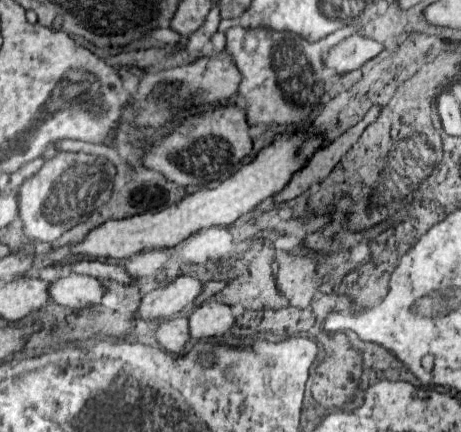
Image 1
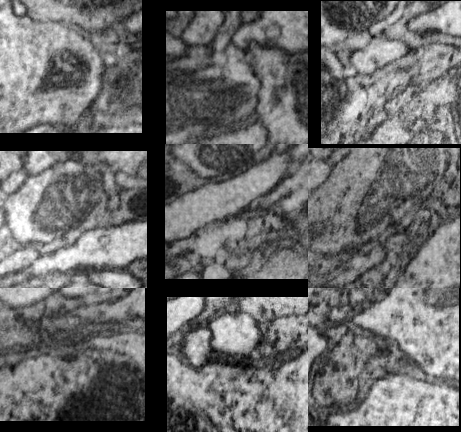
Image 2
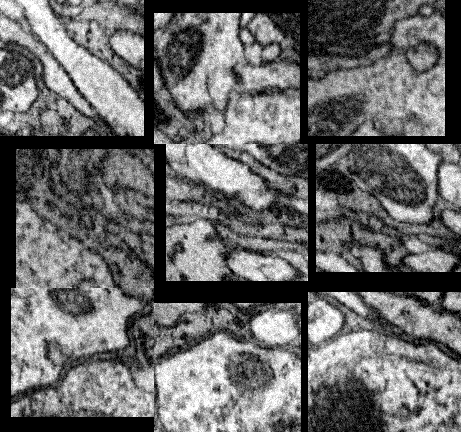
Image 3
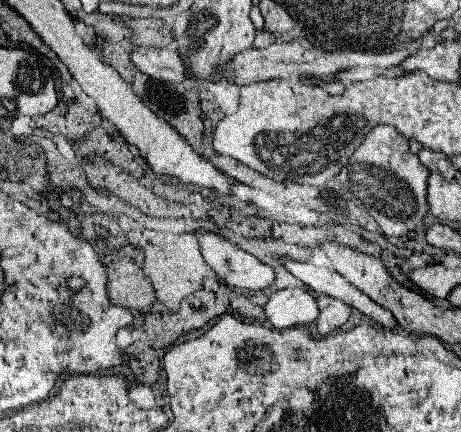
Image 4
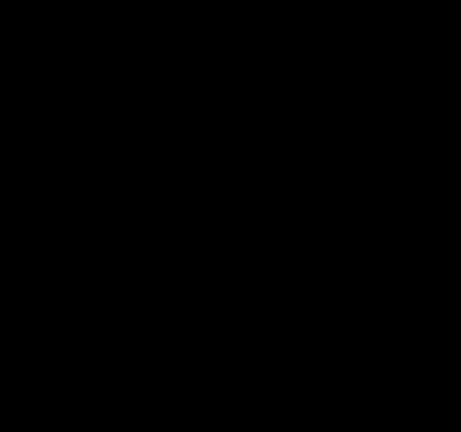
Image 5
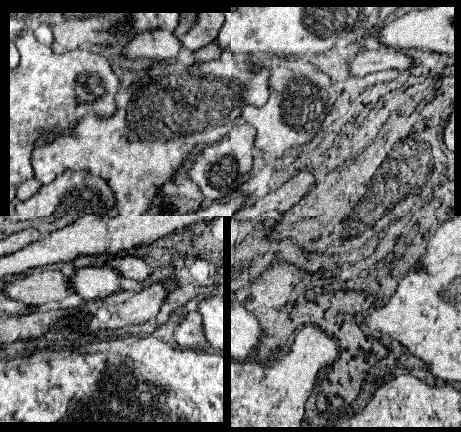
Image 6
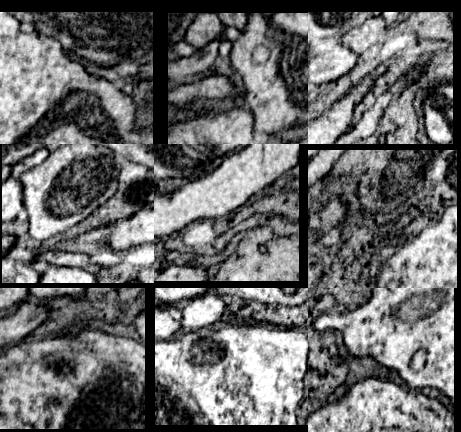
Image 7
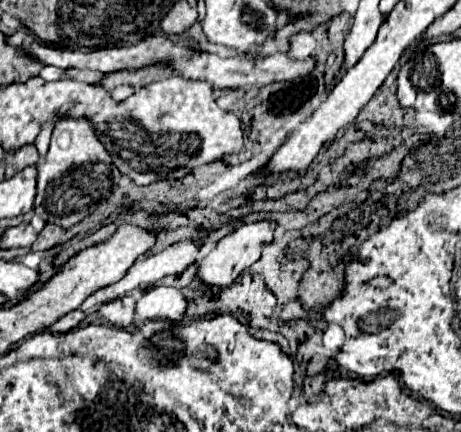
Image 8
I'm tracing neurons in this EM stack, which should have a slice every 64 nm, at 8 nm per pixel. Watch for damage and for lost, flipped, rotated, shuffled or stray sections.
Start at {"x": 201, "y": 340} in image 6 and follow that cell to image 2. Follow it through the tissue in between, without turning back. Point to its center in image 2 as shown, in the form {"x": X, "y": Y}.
{"x": 198, "y": 345}

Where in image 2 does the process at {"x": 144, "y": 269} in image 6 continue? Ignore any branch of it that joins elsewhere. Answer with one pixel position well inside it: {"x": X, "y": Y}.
{"x": 123, "y": 283}

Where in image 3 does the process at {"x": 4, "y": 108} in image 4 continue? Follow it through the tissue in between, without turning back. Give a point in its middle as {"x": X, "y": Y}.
{"x": 1, "y": 81}

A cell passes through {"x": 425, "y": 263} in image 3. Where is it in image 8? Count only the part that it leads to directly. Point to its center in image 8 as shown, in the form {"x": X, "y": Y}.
{"x": 12, "y": 278}

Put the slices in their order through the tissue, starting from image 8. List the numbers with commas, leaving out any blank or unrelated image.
8, 4, 3, 7, 1, 2, 6

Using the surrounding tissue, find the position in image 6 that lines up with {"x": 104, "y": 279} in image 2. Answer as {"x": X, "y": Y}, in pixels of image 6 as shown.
{"x": 104, "y": 261}

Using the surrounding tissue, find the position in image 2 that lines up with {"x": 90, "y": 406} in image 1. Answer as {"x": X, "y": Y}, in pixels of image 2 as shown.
{"x": 81, "y": 394}

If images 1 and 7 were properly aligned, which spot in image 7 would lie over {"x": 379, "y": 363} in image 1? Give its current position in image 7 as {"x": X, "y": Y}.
{"x": 372, "y": 362}

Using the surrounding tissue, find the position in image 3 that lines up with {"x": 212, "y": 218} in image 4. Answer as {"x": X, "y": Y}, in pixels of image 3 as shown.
{"x": 224, "y": 211}

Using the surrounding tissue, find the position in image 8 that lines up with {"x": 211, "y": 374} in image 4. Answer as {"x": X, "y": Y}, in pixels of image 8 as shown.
{"x": 249, "y": 374}

